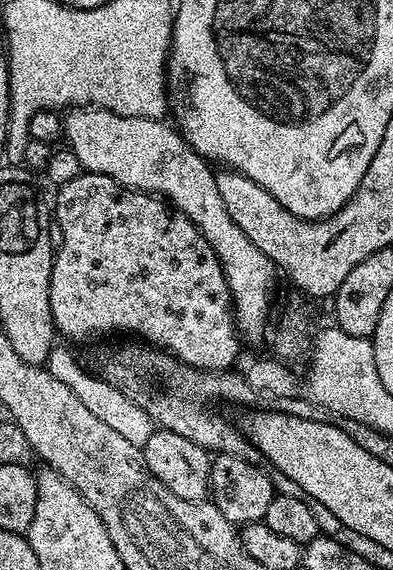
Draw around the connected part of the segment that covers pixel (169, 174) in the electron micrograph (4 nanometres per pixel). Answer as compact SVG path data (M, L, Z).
M75 106L68 112L71 113L63 120L65 140L77 154L80 165L88 172L100 172L102 176L113 178L124 188L158 194L184 212L199 227L223 266L238 331L251 336L262 333L269 324L267 311L271 308L271 283L277 268L267 255L253 246L237 222L229 218L229 210L225 210L225 202L221 202L221 190L217 190L212 165L191 149L170 123L163 124L167 122L162 119L119 116L107 108L94 106Z

